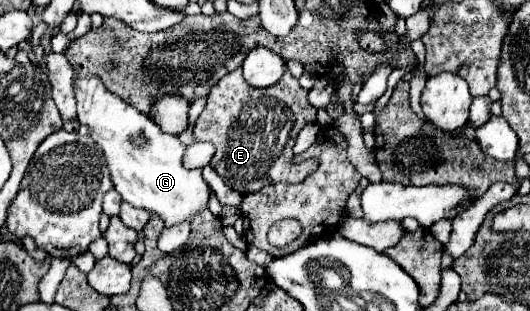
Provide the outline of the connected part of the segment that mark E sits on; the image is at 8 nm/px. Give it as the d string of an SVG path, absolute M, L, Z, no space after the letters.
M237 68L209 92L207 106L195 122L193 136L197 142L207 140L215 144L217 152L211 166L223 182L241 194L249 194L271 184L277 172L285 164L291 164L295 138L303 126L315 122L315 116L317 110L309 104L307 90L289 72L271 88L253 88L243 80L241 68Z

